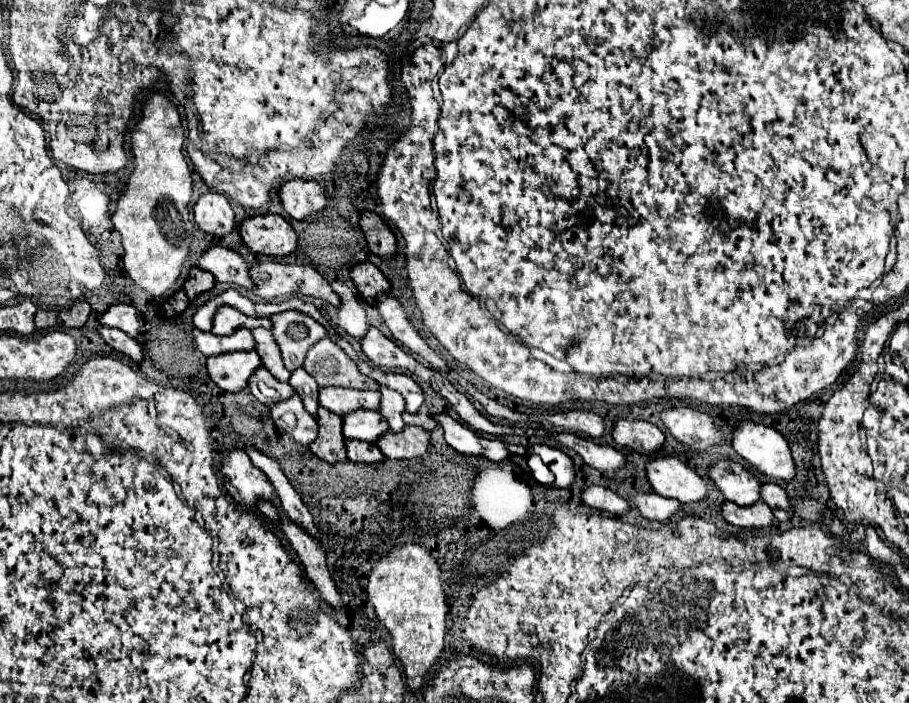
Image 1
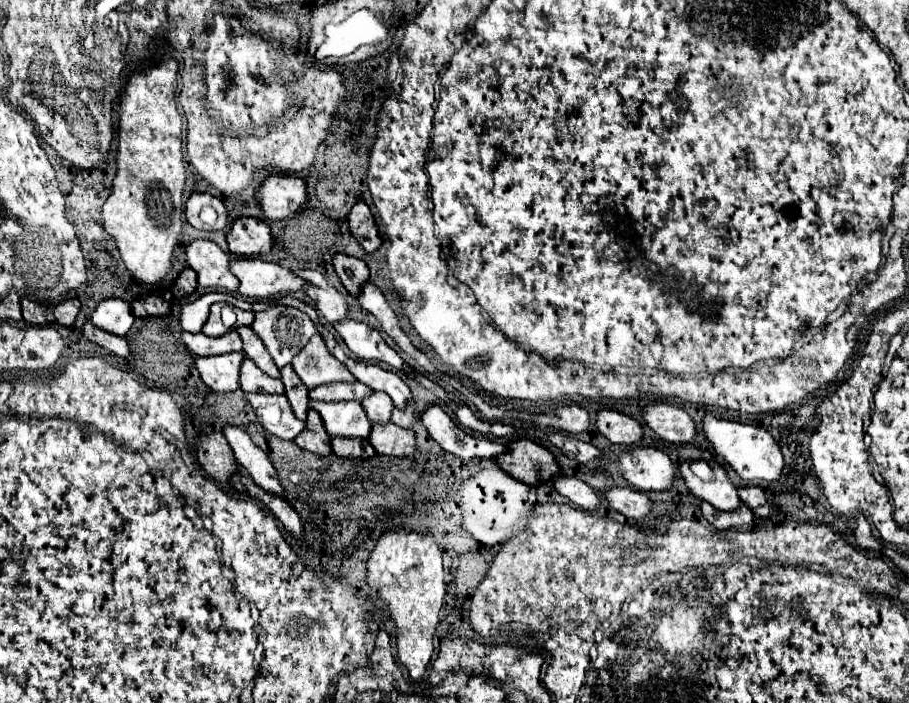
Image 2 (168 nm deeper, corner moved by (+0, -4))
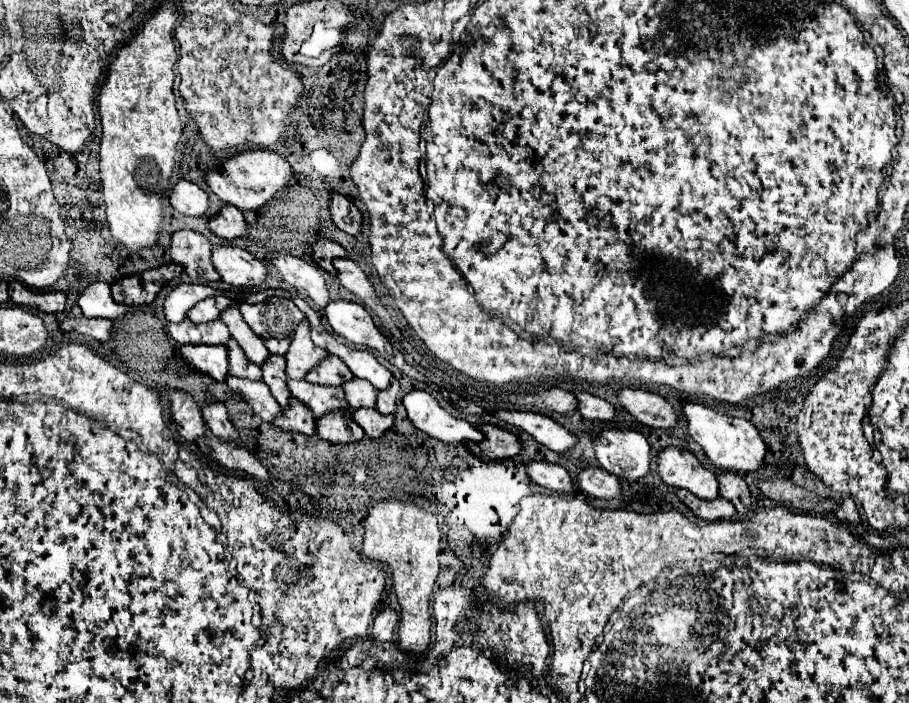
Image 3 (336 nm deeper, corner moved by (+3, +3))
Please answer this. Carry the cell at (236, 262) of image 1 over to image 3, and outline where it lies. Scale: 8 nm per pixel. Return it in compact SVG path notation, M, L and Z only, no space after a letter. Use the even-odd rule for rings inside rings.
M180 230L172 234L170 254L176 264L182 264L186 274L194 282L218 282L220 274L212 264L212 242L194 232L194 230Z

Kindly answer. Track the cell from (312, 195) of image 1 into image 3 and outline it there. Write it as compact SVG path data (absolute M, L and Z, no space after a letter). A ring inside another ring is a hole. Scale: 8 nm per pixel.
M256 150L256 152L242 152L234 158L226 160L220 168L206 174L206 182L212 192L228 204L234 204L238 210L258 210L266 202L274 198L276 192L286 188L286 184L294 178L294 170L290 168L288 160L272 150Z

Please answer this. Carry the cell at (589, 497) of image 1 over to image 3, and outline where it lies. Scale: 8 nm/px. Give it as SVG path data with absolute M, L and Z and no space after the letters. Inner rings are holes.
M530 462L528 476L546 490L558 494L574 494L574 480L568 470L550 462Z

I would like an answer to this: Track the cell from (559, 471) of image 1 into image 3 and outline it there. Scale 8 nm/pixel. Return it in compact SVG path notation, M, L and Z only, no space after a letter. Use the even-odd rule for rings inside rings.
M492 424L480 426L484 432L484 440L480 444L468 444L468 450L484 462L498 462L506 458L514 458L522 452L522 442L516 434L502 430Z

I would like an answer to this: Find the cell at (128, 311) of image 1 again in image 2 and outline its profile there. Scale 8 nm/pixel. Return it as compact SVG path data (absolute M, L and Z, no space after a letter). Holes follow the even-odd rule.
M115 297L101 301L91 315L91 323L95 327L101 327L103 331L111 331L115 335L127 335L133 321L135 317L131 315L129 303Z

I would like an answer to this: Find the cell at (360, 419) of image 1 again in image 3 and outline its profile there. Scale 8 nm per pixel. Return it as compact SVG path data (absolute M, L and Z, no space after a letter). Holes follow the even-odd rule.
M288 380L288 388L290 388L290 392L292 392L294 398L298 398L300 402L304 402L304 404L312 410L312 414L314 414L316 418L326 416L328 412L348 412L348 414L354 412L354 410L348 408L348 400L344 400L344 390L342 390L342 388L316 386L316 384L310 384L310 382L306 382L306 380Z

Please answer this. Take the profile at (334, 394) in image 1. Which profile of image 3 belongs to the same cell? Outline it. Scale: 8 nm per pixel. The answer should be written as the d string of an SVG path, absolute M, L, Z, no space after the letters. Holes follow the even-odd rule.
M328 356L326 360L322 360L322 364L318 364L306 374L308 382L320 386L342 386L352 378L352 372L348 372L348 368L344 368L344 364L336 356Z

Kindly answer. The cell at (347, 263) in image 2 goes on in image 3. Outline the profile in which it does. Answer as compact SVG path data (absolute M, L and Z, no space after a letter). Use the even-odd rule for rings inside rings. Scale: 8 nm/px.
M318 240L318 242L312 246L312 252L314 252L314 262L316 262L320 268L324 268L326 272L330 272L332 276L336 276L336 268L334 268L332 260L336 260L336 258L346 258L346 256L348 256L346 250L344 250L340 244L332 242L332 240Z

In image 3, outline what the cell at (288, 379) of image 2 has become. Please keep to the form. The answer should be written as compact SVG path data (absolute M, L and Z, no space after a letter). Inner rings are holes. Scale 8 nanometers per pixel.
M270 356L262 364L262 374L264 374L264 382L270 386L272 396L278 400L278 404L282 408L288 408L288 400L292 394L288 392L288 376L286 376L284 356Z

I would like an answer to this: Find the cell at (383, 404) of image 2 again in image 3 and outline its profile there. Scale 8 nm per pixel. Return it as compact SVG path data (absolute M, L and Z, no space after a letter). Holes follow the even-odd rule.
M350 380L344 386L346 400L348 404L356 408L376 408L376 398L378 398L378 388L372 388L368 380Z

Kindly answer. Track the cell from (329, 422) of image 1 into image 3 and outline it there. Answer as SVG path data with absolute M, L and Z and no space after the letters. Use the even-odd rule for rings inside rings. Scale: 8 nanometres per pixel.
M290 398L290 406L284 410L280 418L276 418L274 424L288 432L300 432L306 436L316 434L316 420L312 412L306 408L306 404L300 404L300 400L296 398Z

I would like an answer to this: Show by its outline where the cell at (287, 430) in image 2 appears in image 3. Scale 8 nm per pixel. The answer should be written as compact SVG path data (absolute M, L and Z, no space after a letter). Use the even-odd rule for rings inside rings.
M228 376L226 384L230 386L230 390L240 394L264 422L274 422L276 416L282 416L280 404L274 400L270 388L264 382Z

